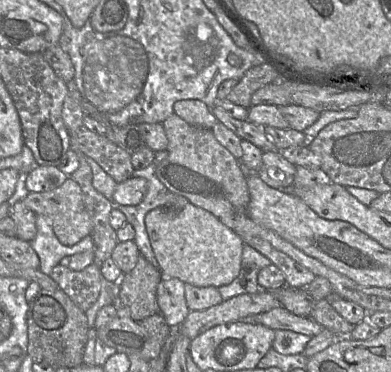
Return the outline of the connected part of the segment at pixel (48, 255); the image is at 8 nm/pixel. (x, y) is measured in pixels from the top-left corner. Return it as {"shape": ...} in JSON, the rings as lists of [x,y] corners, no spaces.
{"shape":[[[42,215],[36,216],[36,227],[36,236],[30,241],[30,245],[39,257],[39,270],[46,275],[51,274],[62,258],[94,249],[91,236],[84,237],[72,246],[63,245]]]}

